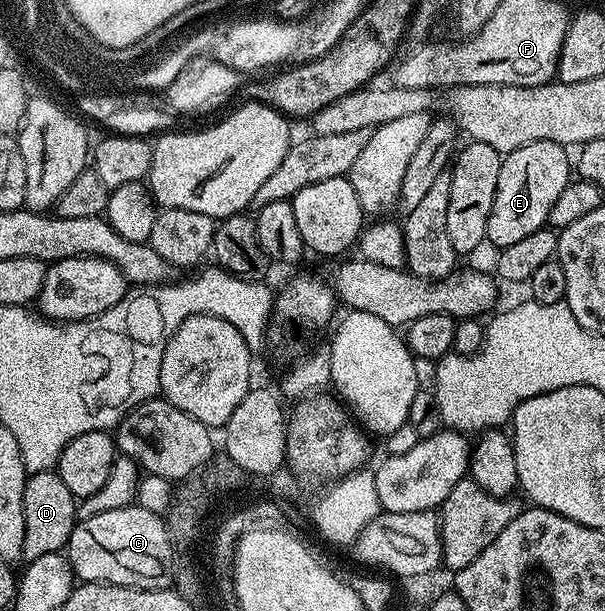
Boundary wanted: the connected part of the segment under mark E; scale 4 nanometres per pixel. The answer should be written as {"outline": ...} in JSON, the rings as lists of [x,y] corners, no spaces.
{"outline":[[[533,141],[503,156],[500,179],[496,183],[496,199],[492,199],[492,213],[488,215],[486,231],[486,241],[494,244],[495,250],[525,239],[549,222],[556,199],[560,199],[564,187],[572,179],[572,157],[566,153],[569,153],[567,146],[551,141]]]}

